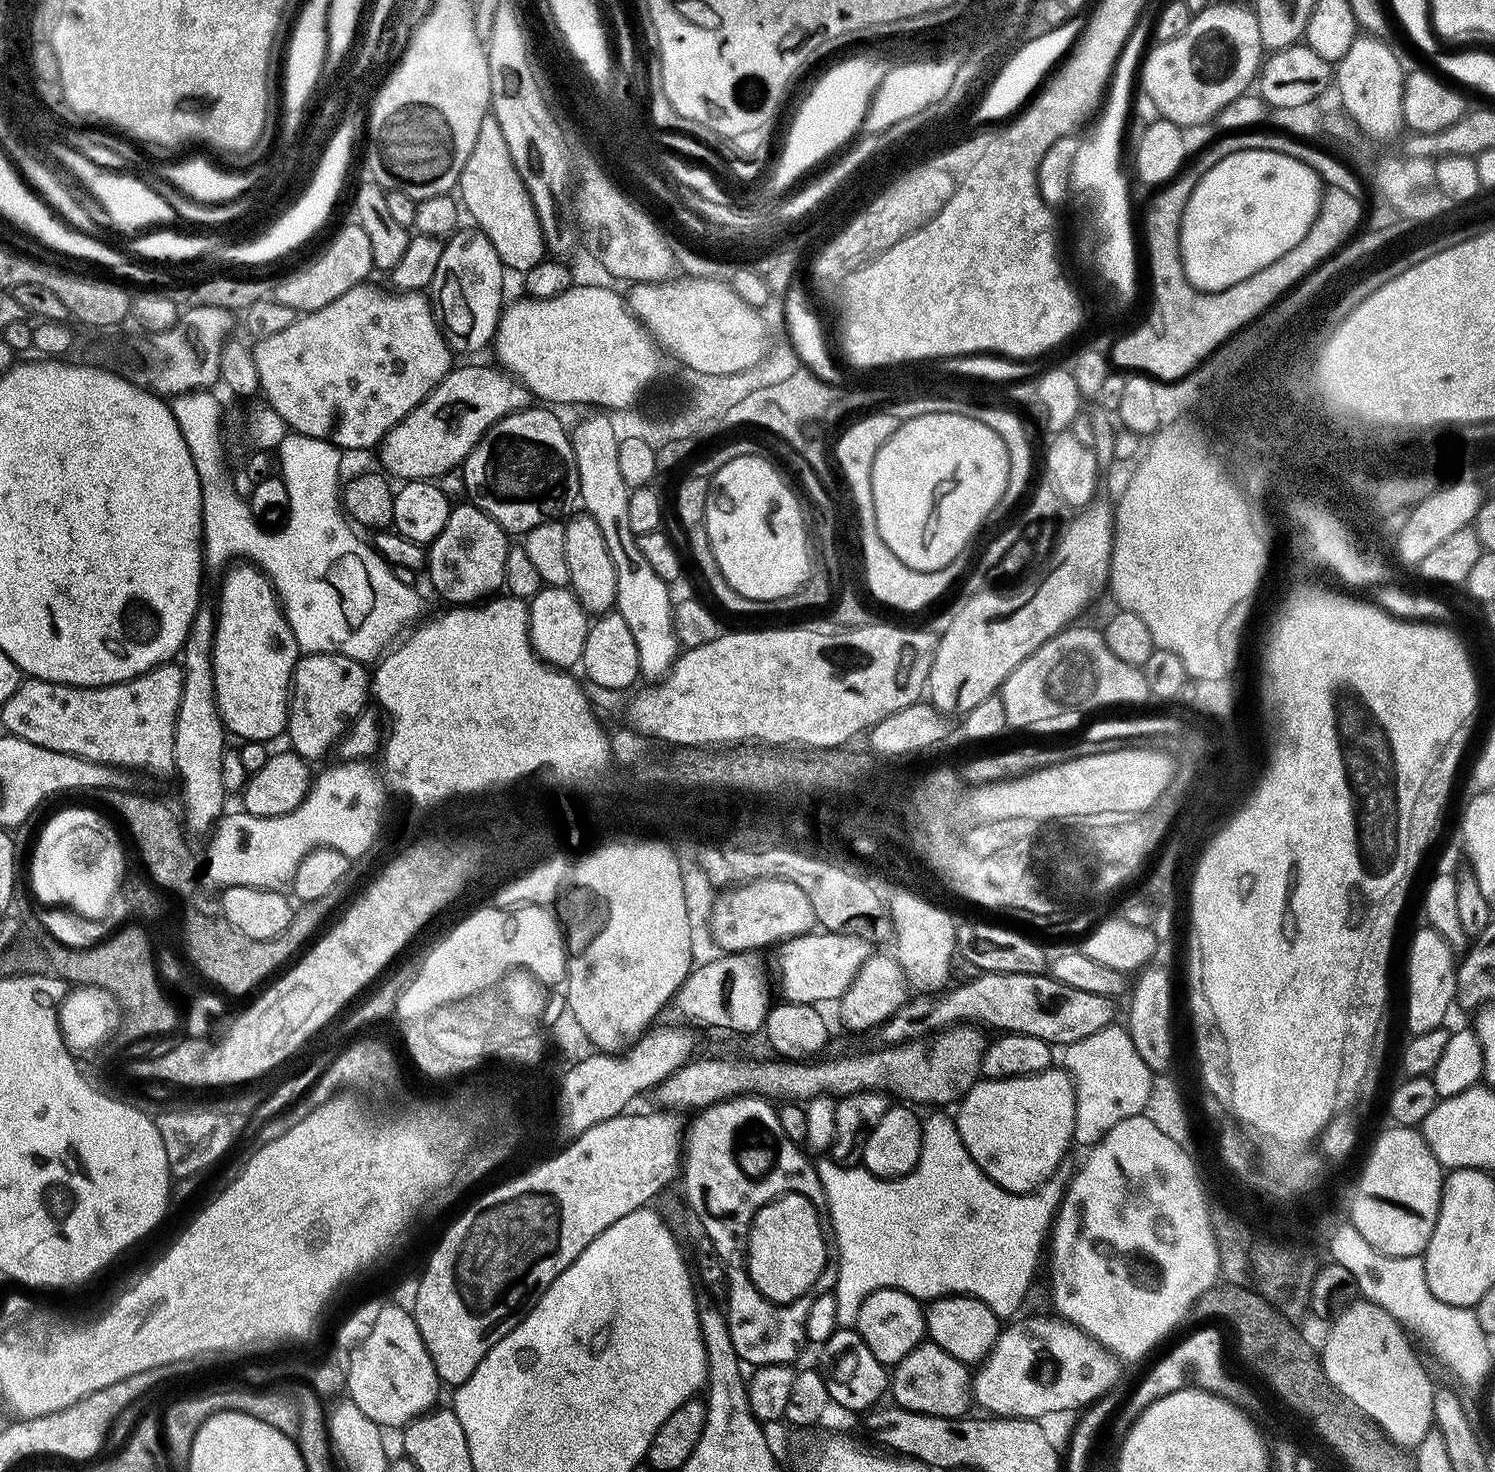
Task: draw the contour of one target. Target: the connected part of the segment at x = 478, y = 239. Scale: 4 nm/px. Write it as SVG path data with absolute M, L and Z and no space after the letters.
M462 231L447 237L430 285L430 296L444 329L444 337L456 354L480 352L487 344L489 347L500 324L500 313L506 307L503 292L506 269L498 258L498 250L494 250L484 232Z

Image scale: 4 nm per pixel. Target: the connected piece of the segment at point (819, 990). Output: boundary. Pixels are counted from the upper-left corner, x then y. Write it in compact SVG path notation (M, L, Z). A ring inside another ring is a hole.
M822 930L781 941L771 952L773 952L770 958L772 972L784 994L783 999L787 1003L819 1005L830 1000L832 1002L839 1001L844 996L845 990L849 988L850 983L857 976L858 970L874 954L874 946L870 940L858 935Z

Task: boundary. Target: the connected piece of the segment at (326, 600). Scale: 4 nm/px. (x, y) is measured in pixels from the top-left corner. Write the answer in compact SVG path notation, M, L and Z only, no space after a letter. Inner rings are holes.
M212 390L187 392L171 397L170 400L178 430L182 430L186 446L190 446L190 458L194 458L200 489L204 495L202 551L205 565L209 569L223 569L233 562L244 561L259 568L271 580L272 587L276 590L284 617L288 619L288 625L296 639L296 647L301 653L337 652L339 656L361 662L372 659L375 661L405 629L421 619L420 596L413 585L398 582L398 578L394 578L393 565L389 564L375 547L368 545L367 548L356 537L357 529L346 519L342 511L342 500L338 495L342 484L341 449L331 440L310 438L294 431L289 431L288 435L282 438L278 449L279 475L284 485L290 489L290 507L288 518L283 525L269 530L254 519L247 499L243 495L239 496L235 486L228 481L228 468L224 465L224 432L220 429L220 400L214 393Z

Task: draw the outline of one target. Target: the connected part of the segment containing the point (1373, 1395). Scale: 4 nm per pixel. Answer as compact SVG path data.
M1363 1298L1353 1299L1347 1306L1341 1308L1331 1324L1332 1329L1324 1340L1324 1352L1322 1351L1325 1378L1351 1407L1364 1413L1393 1444L1404 1450L1415 1449L1416 1445L1422 1442L1422 1438L1426 1438L1426 1434L1434 1428L1432 1414L1434 1383L1432 1384L1431 1378L1428 1377L1427 1370L1420 1365L1420 1360L1416 1357L1411 1342L1408 1341L1409 1333L1397 1324L1393 1316L1386 1314L1382 1306L1372 1304Z

